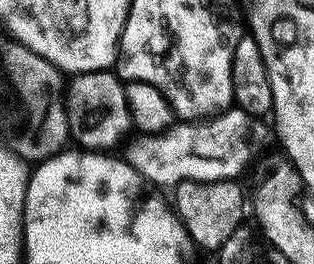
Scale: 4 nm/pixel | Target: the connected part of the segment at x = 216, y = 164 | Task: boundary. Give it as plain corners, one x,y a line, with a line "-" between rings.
230,107
203,122
182,123
174,131
158,134
141,134
131,143
126,161
149,184
156,187
174,187
180,181
233,180
245,169
251,155
250,124
248,113

